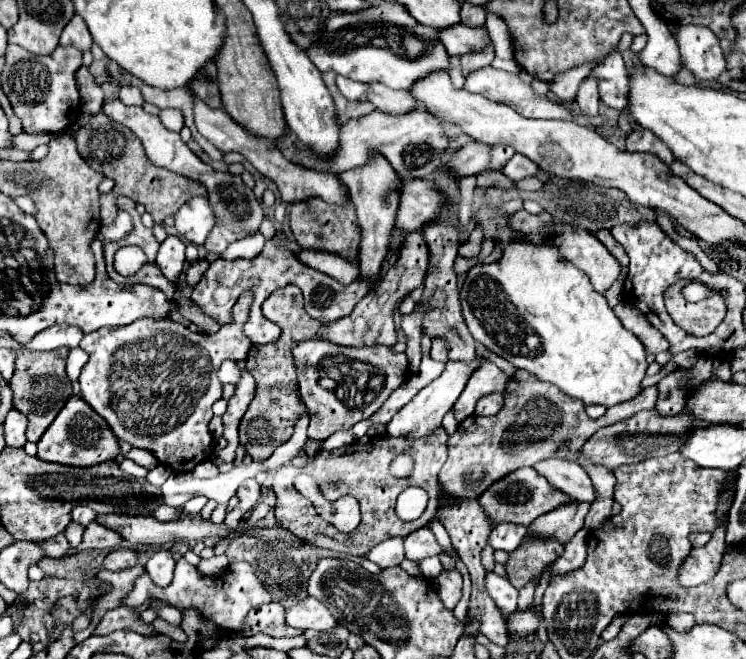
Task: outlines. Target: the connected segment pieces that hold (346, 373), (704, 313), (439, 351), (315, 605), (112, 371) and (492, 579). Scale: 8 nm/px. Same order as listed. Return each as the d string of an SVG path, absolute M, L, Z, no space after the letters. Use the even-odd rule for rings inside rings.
M305 340L293 342L293 360L297 364L299 392L311 416L307 436L315 442L323 442L331 434L371 418L409 376L407 356L387 346L345 348L325 340Z
M679 280L677 284L669 286L665 290L665 306L677 326L691 332L693 336L707 336L715 332L715 328L721 324L725 316L725 300L721 296L721 290L709 288L709 298L695 304L687 302L683 298L683 288L689 282L691 280Z
M439 338L433 340L433 346L431 346L431 358L437 360L437 362L443 362L443 364L449 360L449 358L447 358L447 346L445 346L443 340L439 340Z
M309 596L303 602L299 602L297 606L289 608L287 612L287 624L293 628L301 628L301 630L331 630L335 626L339 626L339 622L331 616L331 612L325 608L325 604L321 604L317 598Z
M245 294L237 300L235 308L233 308L233 320L229 326L223 326L217 334L201 334L201 332L191 332L187 326L181 326L181 324L175 324L173 320L161 320L161 322L155 322L155 320L149 320L149 318L143 318L143 320L137 320L129 326L121 326L121 328L101 328L93 334L85 334L83 340L81 340L81 348L85 352L89 352L89 362L83 366L81 374L79 374L79 384L81 384L81 398L93 406L93 410L105 418L105 422L109 424L109 428L113 430L113 434L121 440L121 442L129 442L133 448L143 448L143 450L149 450L153 452L153 456L157 456L157 462L159 464L165 464L165 466L173 466L175 462L183 462L183 464L193 464L193 468L203 462L203 460L209 460L211 454L213 454L213 436L209 432L209 422L213 418L213 412L211 412L211 406L213 402L217 402L221 398L221 382L217 380L217 370L221 366L223 360L243 360L251 348L251 342L243 336L243 322L247 320L247 310L249 310L249 304L251 304L251 296Z
M489 572L485 578L485 588L505 614L517 612L517 590L509 584L507 578L501 578L495 572Z

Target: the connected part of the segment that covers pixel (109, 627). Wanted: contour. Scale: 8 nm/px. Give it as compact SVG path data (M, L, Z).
M119 606L119 608L109 610L103 616L103 620L97 624L93 634L109 634L115 630L129 630L129 632L137 632L143 636L157 636L159 634L151 624L145 624L141 620L141 616L127 606Z

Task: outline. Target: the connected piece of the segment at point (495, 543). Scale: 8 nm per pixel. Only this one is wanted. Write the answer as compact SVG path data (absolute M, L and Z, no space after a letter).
M501 522L497 526L493 526L493 532L489 536L489 544L495 550L505 550L505 552L513 552L525 538L527 528L521 524L509 524L509 522Z

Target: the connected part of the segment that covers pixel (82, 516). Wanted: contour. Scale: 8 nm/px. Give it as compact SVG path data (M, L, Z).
M77 504L77 508L73 508L71 516L73 516L73 522L79 522L83 526L91 524L97 518L97 514L91 508L85 508L85 504Z

